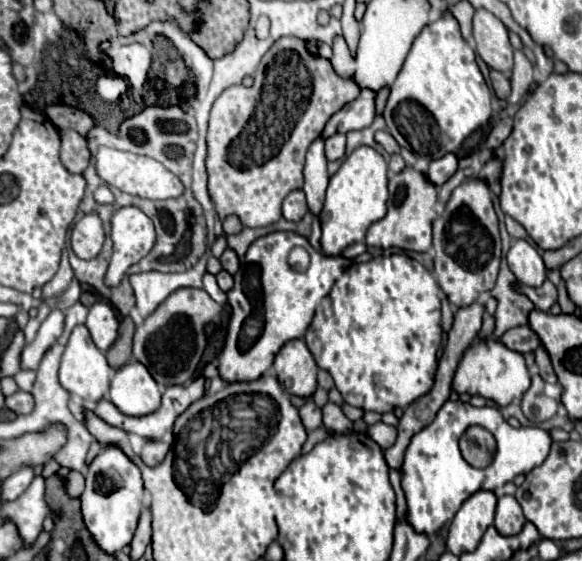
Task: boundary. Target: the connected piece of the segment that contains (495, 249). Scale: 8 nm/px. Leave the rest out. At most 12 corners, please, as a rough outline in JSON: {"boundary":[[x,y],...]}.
{"boundary":[[467,179],[433,221],[435,277],[453,305],[493,289],[491,191]]}

